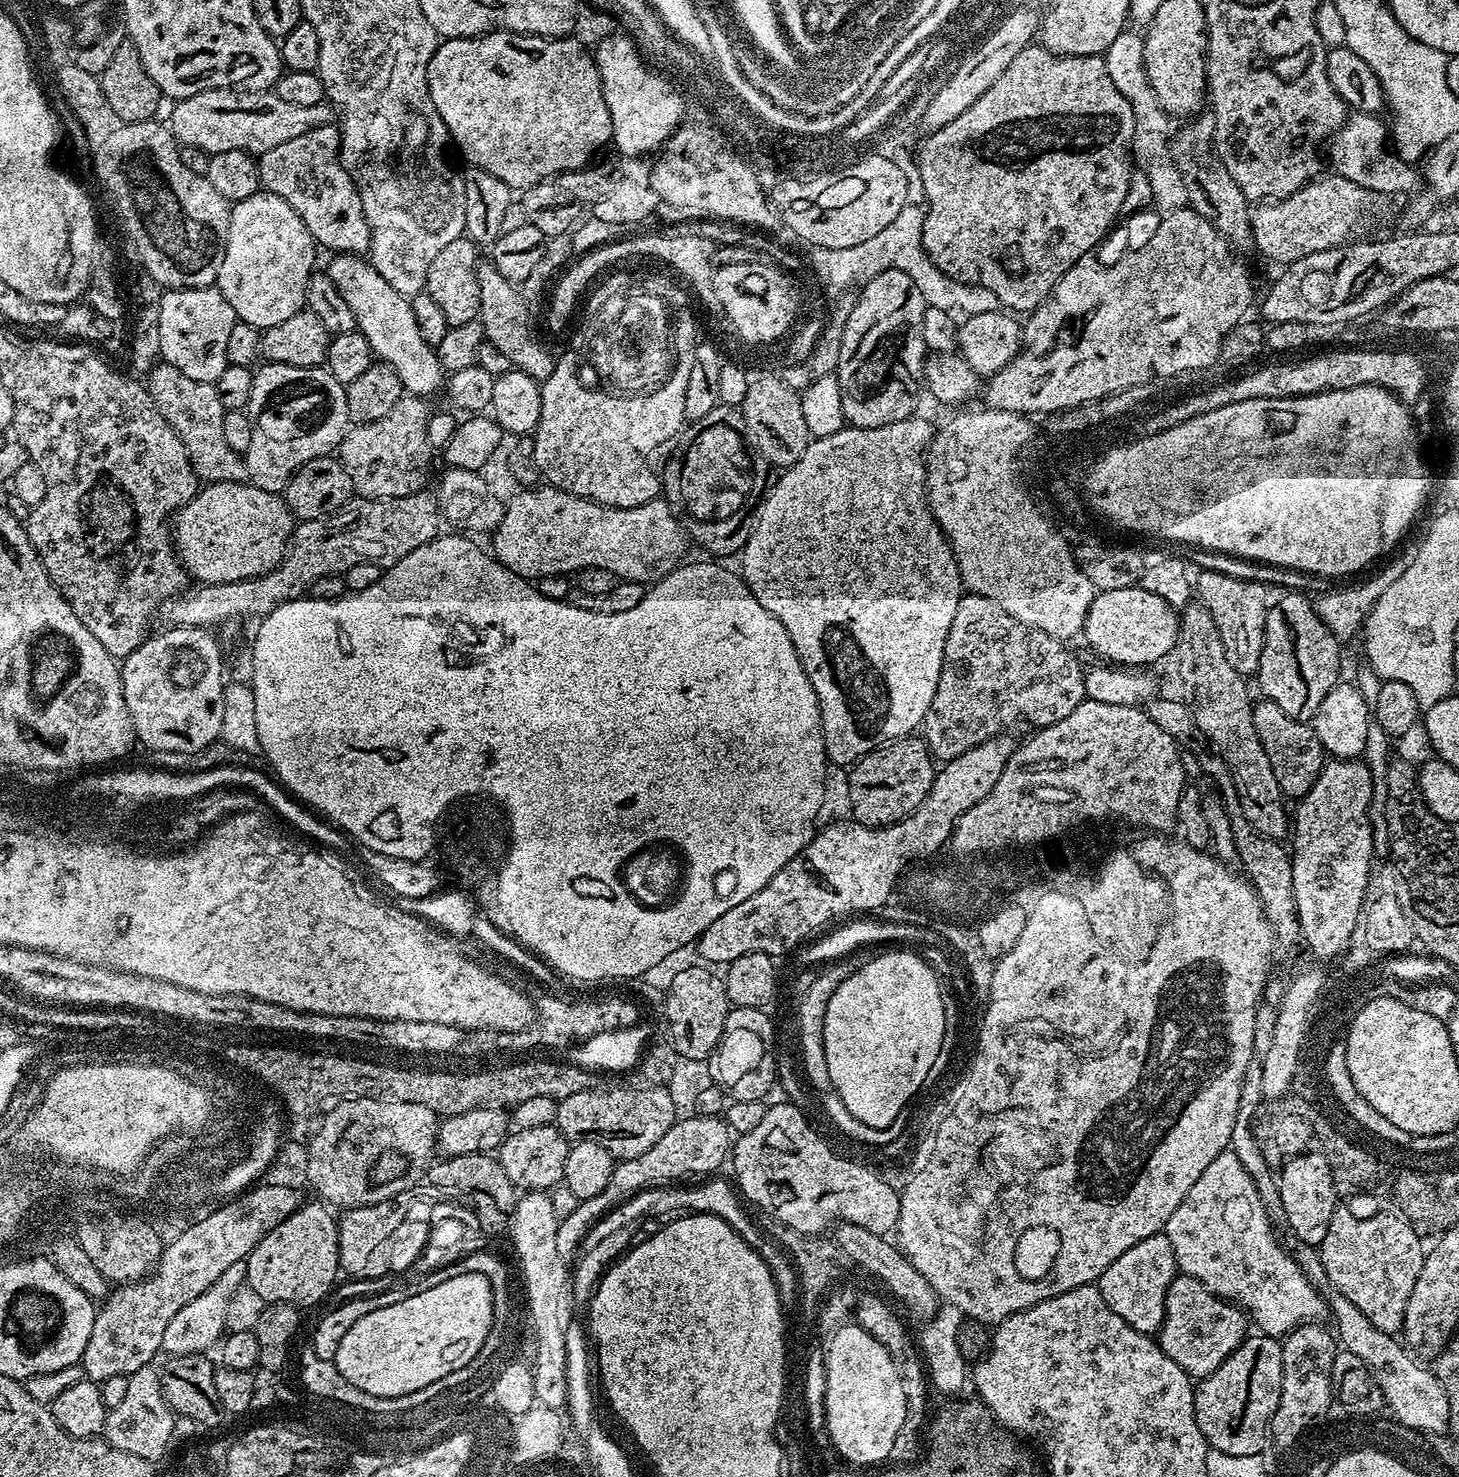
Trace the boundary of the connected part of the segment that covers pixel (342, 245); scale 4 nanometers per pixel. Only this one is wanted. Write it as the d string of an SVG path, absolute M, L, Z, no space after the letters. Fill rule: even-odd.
M327 124L326 126L318 126L314 130L306 130L306 134L302 134L299 138L290 138L290 142L282 142L282 146L274 146L274 150L266 150L259 153L258 163L260 165L260 182L263 191L274 193L278 198L282 198L282 202L290 205L294 210L294 214L298 214L298 218L302 218L306 230L310 230L312 239L316 241L321 249L329 248L329 253L332 254L364 254L369 251L372 243L372 229L369 228L364 217L362 198L358 194L358 190L354 186L350 174L340 162L340 129L336 124Z

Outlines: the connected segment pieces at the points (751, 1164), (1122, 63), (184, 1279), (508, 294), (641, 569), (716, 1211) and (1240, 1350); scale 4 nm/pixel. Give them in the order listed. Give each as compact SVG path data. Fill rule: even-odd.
M791 1102L773 1104L754 1130L735 1141L730 1164L736 1167L735 1183L743 1199L749 1205L757 1204L793 1232L820 1234L834 1220L891 1233L900 1218L900 1192L883 1175L835 1156L831 1146L815 1132L817 1129L804 1125L798 1112L799 1107Z
M1131 30L1120 32L1118 38L1114 38L1114 42L1110 42L1110 46L1102 55L1106 62L1106 74L1110 74L1110 82L1114 82L1114 87L1117 90L1122 90L1126 102L1130 102L1130 106L1134 110L1134 122L1136 125L1132 135L1130 156L1138 169L1139 175L1145 176L1150 181L1150 190L1154 190L1153 205L1157 209L1160 207L1161 213L1164 214L1171 214L1177 212L1180 208L1189 207L1186 186L1182 182L1182 174L1178 174L1178 166L1174 166L1174 158L1172 157L1170 137L1173 135L1174 128L1173 125L1168 125L1170 123L1168 111L1158 102L1158 94L1154 94L1154 90L1150 86L1150 78L1146 74L1143 35L1139 31L1137 33L1131 32Z
M276 1182L257 1183L236 1199L213 1207L209 1216L194 1221L185 1232L165 1243L160 1261L144 1279L121 1284L109 1291L99 1305L90 1330L90 1342L86 1342L82 1357L87 1379L103 1382L115 1376L129 1377L140 1368L149 1367L152 1359L161 1355L162 1336L170 1318L214 1285L234 1262L247 1261L260 1239L305 1203L306 1197L299 1192L299 1187L272 1183Z
M491 262L480 263L476 267L476 273L478 274L478 298L480 299L478 319L484 328L485 341L498 346L498 350L502 350L506 358L510 358L515 371L530 374L530 378L538 382L550 378L556 360L532 337L532 332L528 329L530 317L523 304L523 298L520 296L519 287L506 278L502 278L502 274L498 274L498 270Z
M551 486L517 491L505 503L504 517L490 539L490 552L496 561L529 582L541 580L543 576L578 574L583 568L601 568L610 570L620 580L637 580L645 586L679 568L685 559L686 545L686 533L676 513L663 498L633 508L608 508L605 504L595 504L592 500L583 500L581 496Z
M716 1178L705 1179L708 1181L705 1184L698 1185L697 1188L680 1186L680 1196L672 1196L672 1200L676 1200L676 1204L688 1204L684 1211L685 1213L720 1216L723 1218L725 1224L730 1225L732 1231L738 1232L741 1237L747 1238L749 1248L756 1249L756 1255L762 1257L767 1271L772 1273L772 1283L776 1289L776 1293L780 1295L781 1305L788 1306L788 1304L792 1303L795 1305L798 1300L798 1285L797 1271L793 1267L792 1261L775 1243L772 1245L762 1233L756 1232L755 1226L748 1221L748 1216L744 1213L745 1205L742 1203L737 1189L731 1183L728 1185L724 1180L712 1179Z
M1249 1335L1214 1374L1195 1385L1194 1414L1209 1449L1232 1455L1258 1455L1265 1451L1264 1443L1269 1443L1270 1425L1282 1394L1283 1349L1277 1337Z

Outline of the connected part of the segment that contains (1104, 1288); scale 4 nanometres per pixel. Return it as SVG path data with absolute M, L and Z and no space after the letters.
M1156 1232L1150 1238L1142 1238L1126 1254L1114 1258L1110 1266L1100 1275L1098 1287L1102 1298L1106 1298L1106 1306L1118 1314L1134 1330L1145 1334L1159 1333L1164 1325L1166 1314L1166 1294L1170 1290L1170 1282L1178 1275L1174 1246L1170 1246L1170 1238L1163 1232Z

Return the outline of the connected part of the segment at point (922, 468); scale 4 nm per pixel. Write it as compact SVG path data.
M913 414L902 422L894 422L886 426L874 426L873 428L853 428L846 426L842 430L838 430L838 434L815 437L815 439L806 446L802 458L798 458L798 462L794 462L789 468L783 469L783 471L779 473L780 477L778 477L777 480L775 477L774 483L767 489L766 495L758 509L756 524L751 528L752 533L750 534L750 538L743 541L742 544L742 555L739 557L739 560L741 559L740 564L744 567L744 572L742 571L744 583L748 585L749 590L754 594L754 598L758 598L758 602L762 602L762 606L766 606L766 610L770 614L774 614L774 618L778 618L778 622L782 622L782 626L786 626L786 634L790 634L790 642L794 642L794 650L802 662L802 670L806 670L806 678L810 678L810 686L814 686L814 694L818 698L818 706L820 707L820 730L824 733L824 755L831 763L833 760L836 764L851 766L866 754L873 752L876 748L883 748L884 745L890 744L894 740L901 740L903 736L913 735L913 733L923 725L926 710L930 710L930 702L934 702L934 690L938 690L938 678L942 670L946 634L950 630L950 622L954 622L954 610L958 610L958 602L962 595L962 585L960 582L960 571L956 565L952 548L948 544L948 539L944 537L944 533L940 531L938 522L933 518L932 511L928 505L926 453L929 444L932 443L933 435L934 424L931 424L928 420L923 420L920 414Z

